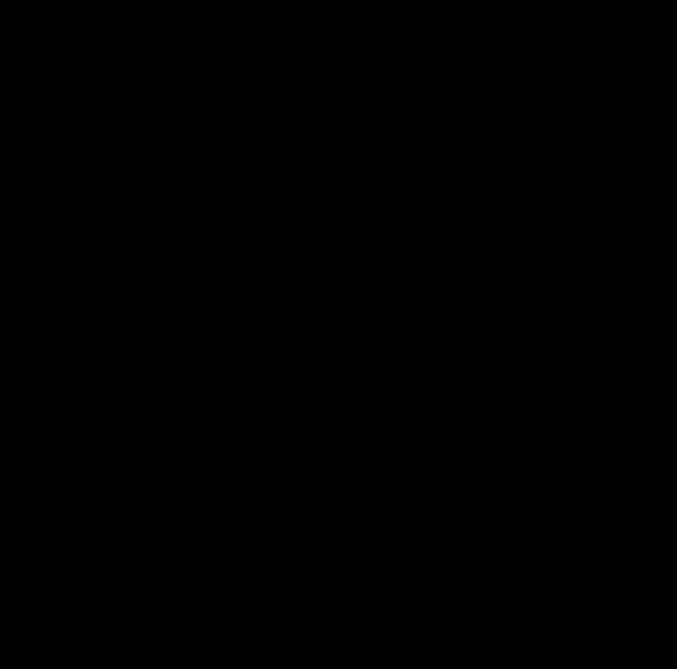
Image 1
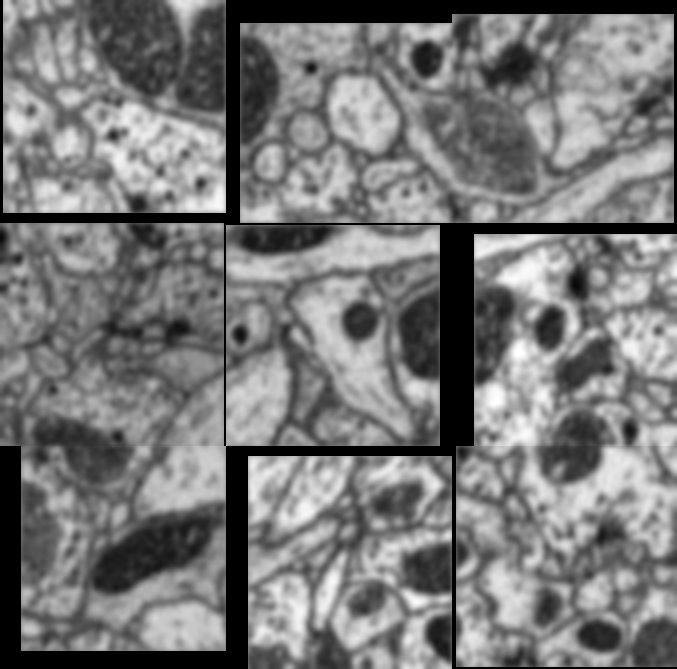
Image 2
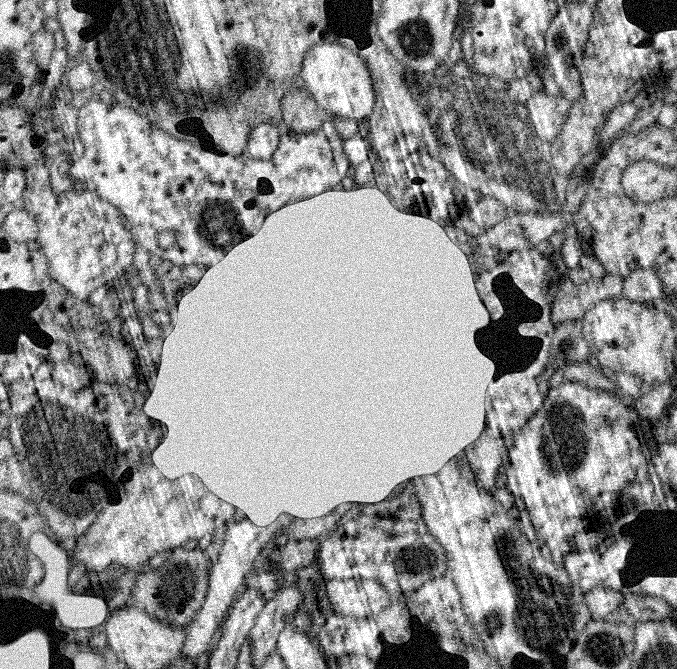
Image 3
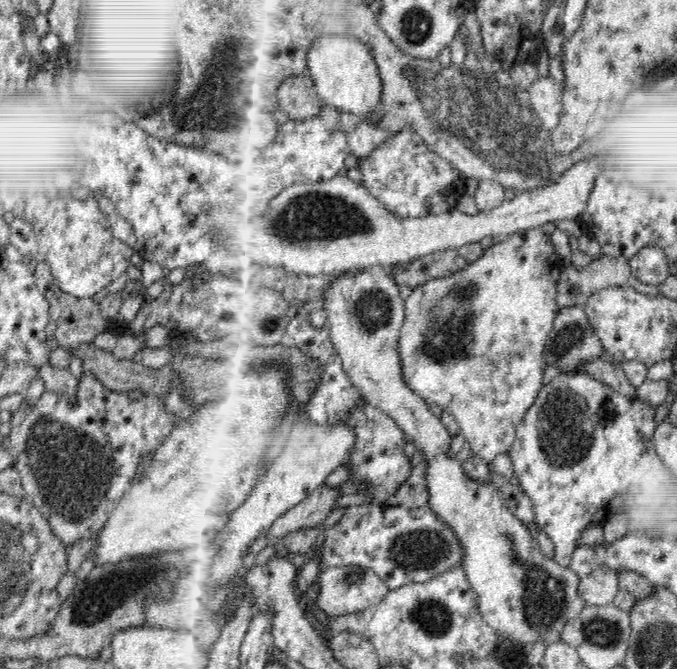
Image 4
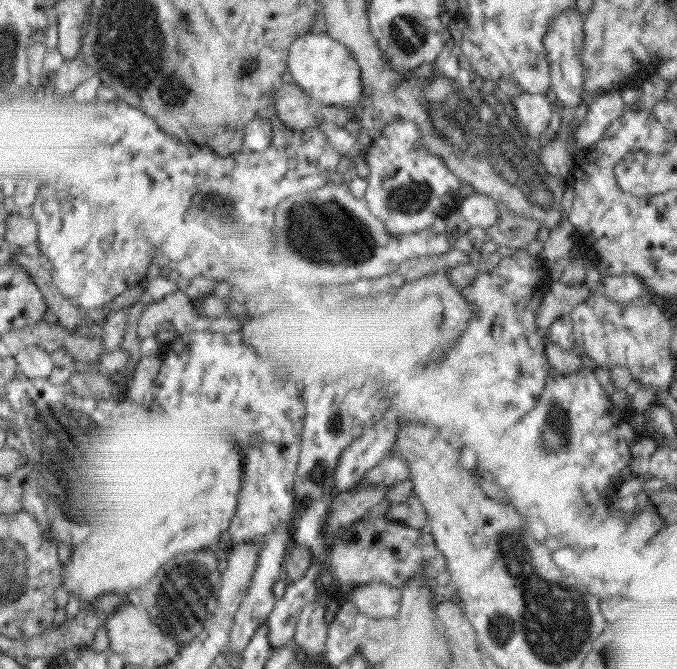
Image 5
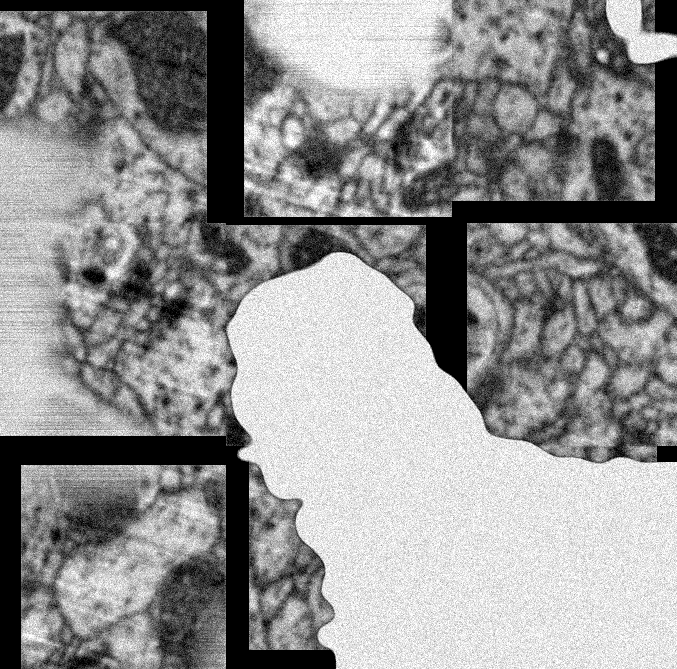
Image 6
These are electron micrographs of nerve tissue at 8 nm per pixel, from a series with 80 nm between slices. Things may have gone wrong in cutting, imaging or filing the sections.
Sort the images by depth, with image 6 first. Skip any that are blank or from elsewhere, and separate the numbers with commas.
6, 5, 3, 4, 2

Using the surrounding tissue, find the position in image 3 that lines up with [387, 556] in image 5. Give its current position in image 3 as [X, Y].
[378, 550]

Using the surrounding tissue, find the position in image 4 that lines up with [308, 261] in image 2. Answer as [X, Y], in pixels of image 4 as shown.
[320, 248]

